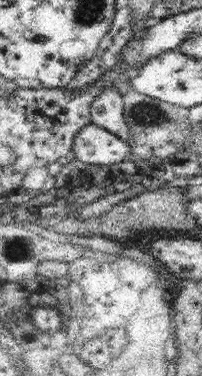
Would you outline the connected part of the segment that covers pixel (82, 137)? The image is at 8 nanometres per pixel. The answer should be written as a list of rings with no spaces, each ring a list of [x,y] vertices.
[[[91,122],[75,137],[71,158],[83,163],[111,164],[112,161],[125,160],[135,148],[122,136]]]

